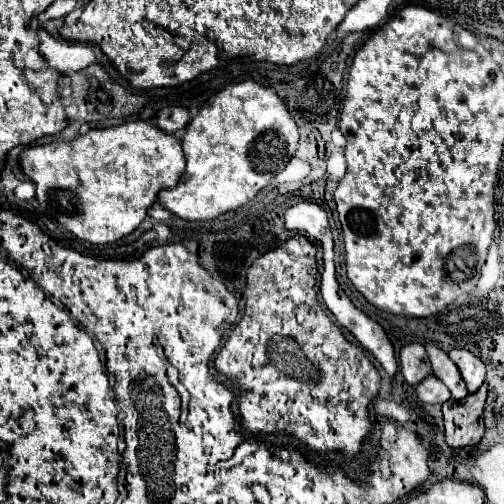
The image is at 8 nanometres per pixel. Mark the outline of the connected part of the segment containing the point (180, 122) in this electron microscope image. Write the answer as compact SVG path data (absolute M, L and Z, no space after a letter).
M168 106L158 112L158 128L162 128L168 134L176 134L184 130L188 120L190 120L190 112L182 106Z

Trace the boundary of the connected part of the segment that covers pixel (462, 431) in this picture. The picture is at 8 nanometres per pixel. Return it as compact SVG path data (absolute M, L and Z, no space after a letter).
M482 384L478 392L468 394L464 400L448 400L442 404L446 444L454 450L476 446L484 434L482 410L488 386Z

